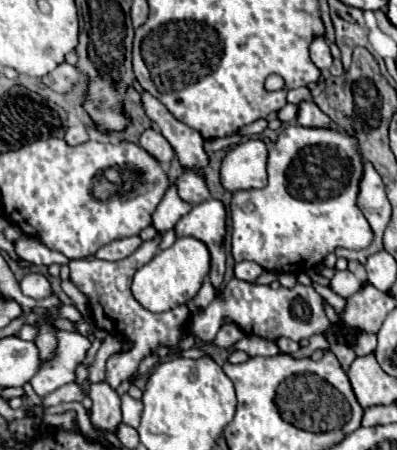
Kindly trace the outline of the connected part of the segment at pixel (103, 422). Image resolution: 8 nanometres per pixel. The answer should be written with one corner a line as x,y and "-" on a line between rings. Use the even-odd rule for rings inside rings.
96,382
90,386
90,398
92,398
92,424
102,430
114,432
116,426
122,422
120,414
120,396
108,382

